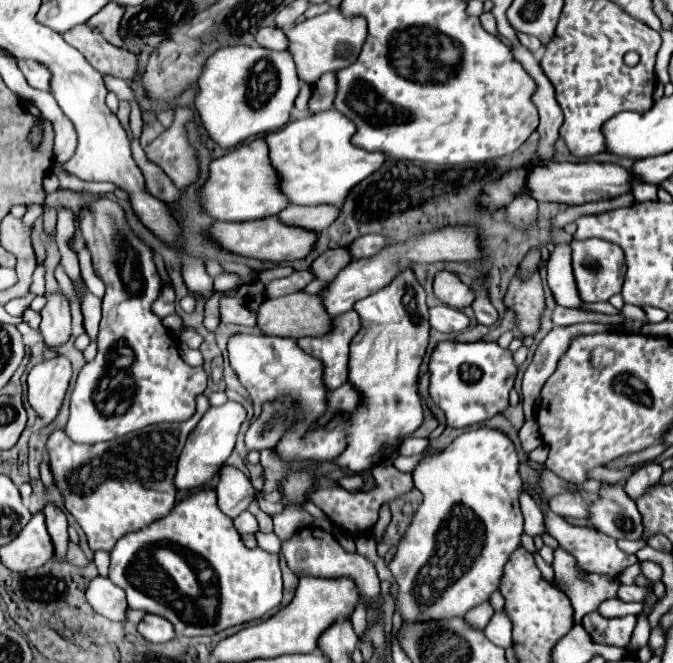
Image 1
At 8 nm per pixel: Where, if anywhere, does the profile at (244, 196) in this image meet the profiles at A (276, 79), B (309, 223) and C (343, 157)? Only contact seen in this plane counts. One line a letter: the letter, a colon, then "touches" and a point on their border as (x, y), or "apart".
A: touches (247, 141)
B: touches (282, 209)
C: touches (273, 171)

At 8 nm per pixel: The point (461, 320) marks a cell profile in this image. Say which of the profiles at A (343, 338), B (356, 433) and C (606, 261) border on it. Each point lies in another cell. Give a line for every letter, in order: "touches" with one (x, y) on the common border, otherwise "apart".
A: apart
B: touches (428, 318)
C: apart

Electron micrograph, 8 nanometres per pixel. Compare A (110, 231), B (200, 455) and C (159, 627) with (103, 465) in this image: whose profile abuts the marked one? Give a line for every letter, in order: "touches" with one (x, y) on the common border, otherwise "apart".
A: touches (135, 430)
B: touches (183, 447)
C: apart

